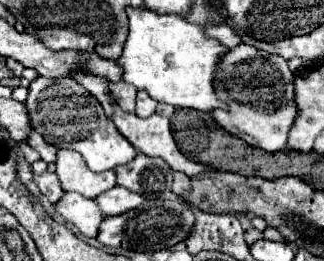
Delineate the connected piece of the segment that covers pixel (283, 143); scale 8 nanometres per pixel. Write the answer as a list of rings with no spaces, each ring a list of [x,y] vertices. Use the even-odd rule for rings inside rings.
[[[241,44],[227,52],[219,64],[215,90],[229,110],[215,110],[213,118],[233,136],[267,152],[287,150],[287,134],[299,116],[295,104],[295,76],[281,56]]]

